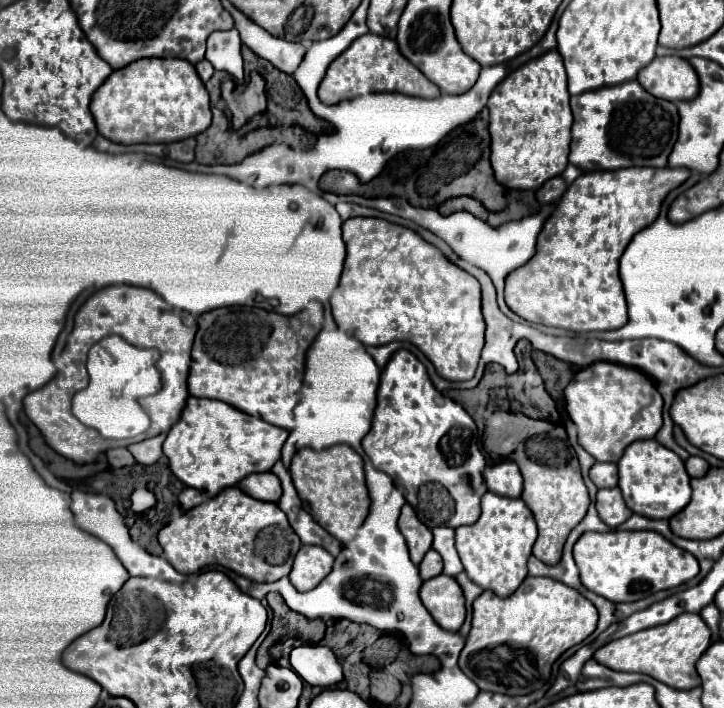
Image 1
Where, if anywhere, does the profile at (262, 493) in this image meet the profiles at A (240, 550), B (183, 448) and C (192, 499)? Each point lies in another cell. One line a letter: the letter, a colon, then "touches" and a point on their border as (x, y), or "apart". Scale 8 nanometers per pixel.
A: touches (252, 496)
B: touches (251, 474)
C: apart

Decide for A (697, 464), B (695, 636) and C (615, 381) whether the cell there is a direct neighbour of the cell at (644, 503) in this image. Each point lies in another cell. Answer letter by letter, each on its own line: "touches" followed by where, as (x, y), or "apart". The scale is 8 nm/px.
A: touches (686, 470)
B: apart
C: touches (630, 444)

